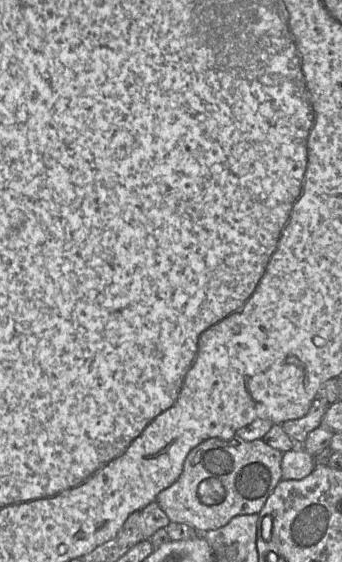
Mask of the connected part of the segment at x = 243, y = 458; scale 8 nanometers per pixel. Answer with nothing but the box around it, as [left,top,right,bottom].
[155,435,282,533]

